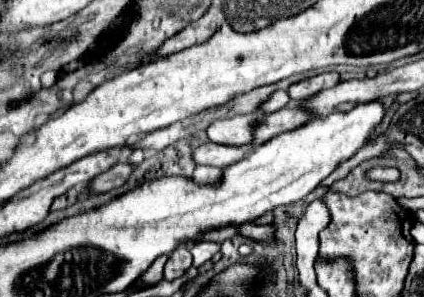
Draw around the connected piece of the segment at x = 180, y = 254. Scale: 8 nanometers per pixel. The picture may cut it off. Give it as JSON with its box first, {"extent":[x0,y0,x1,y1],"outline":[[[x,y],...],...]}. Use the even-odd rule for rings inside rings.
{"extent":[164,247,192,281],"outline":[[[182,247],[182,249],[176,249],[170,257],[168,257],[168,263],[164,267],[164,279],[166,281],[174,281],[178,277],[184,277],[188,273],[188,269],[192,267],[192,253]]]}

